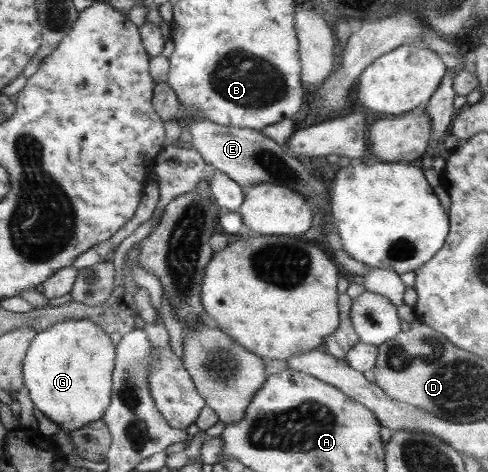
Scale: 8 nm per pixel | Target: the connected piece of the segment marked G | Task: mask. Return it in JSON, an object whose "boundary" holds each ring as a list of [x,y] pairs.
{"boundary":[[[68,318],[35,334],[23,360],[24,384],[38,410],[60,427],[60,435],[101,420],[110,405],[116,346],[90,319]]]}

